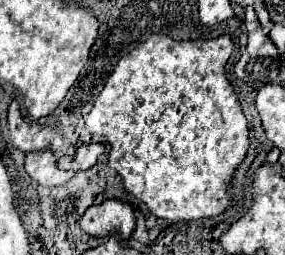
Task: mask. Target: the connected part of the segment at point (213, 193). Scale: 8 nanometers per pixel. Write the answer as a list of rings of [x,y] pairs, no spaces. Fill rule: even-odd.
[[[162,34],[150,36],[144,44],[120,58],[86,116],[88,130],[108,140],[108,164],[122,176],[126,192],[144,202],[156,218],[188,222],[218,216],[230,206],[226,186],[238,164],[244,160],[250,144],[248,122],[224,72],[224,64],[232,50],[234,42],[226,34],[210,42],[178,42]]]

